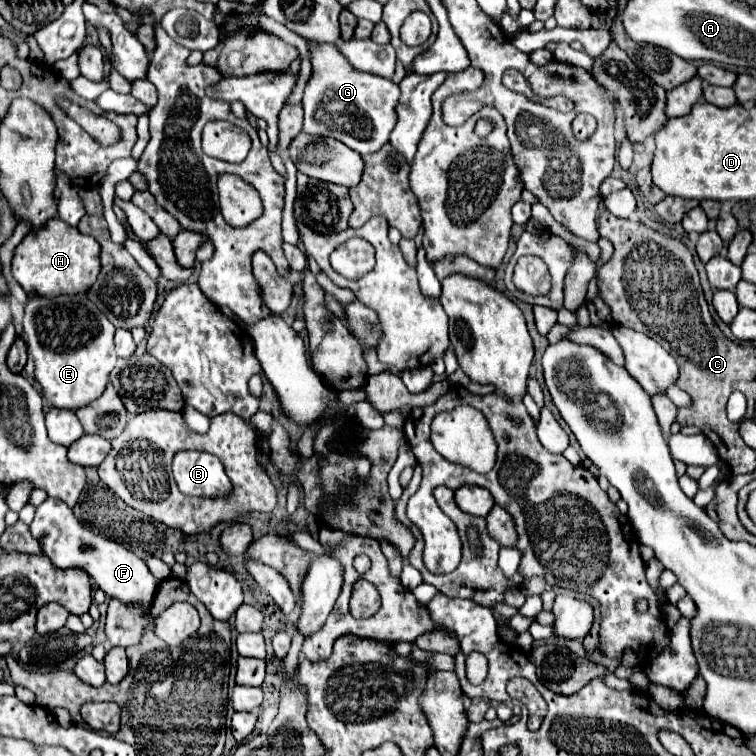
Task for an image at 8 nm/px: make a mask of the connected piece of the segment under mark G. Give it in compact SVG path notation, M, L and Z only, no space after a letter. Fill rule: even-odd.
M306 40L308 56L312 64L312 76L306 84L302 108L304 108L304 132L316 136L330 136L342 140L356 152L378 152L396 126L396 104L400 88L388 78L354 68L336 44L320 44Z

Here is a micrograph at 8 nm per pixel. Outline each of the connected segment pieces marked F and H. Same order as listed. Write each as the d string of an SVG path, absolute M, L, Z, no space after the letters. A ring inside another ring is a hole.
M46 498L36 508L36 518L32 520L30 530L32 530L32 536L40 542L42 552L52 560L54 566L58 568L76 566L88 572L98 584L98 588L106 592L106 596L118 598L124 604L144 604L144 606L152 604L160 580L148 570L146 562L138 558L134 552L130 552L128 548L124 548L122 544L110 538L98 536L88 528L84 528L76 520L74 512L68 506L60 504L60 500Z
M54 218L44 230L28 232L16 246L12 258L12 274L28 296L56 298L60 294L84 294L96 282L100 272L100 244L76 228Z

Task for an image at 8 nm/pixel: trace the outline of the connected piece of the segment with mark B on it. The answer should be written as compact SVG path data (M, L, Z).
M178 452L174 456L174 478L186 496L224 496L230 492L230 480L222 462L204 452Z

